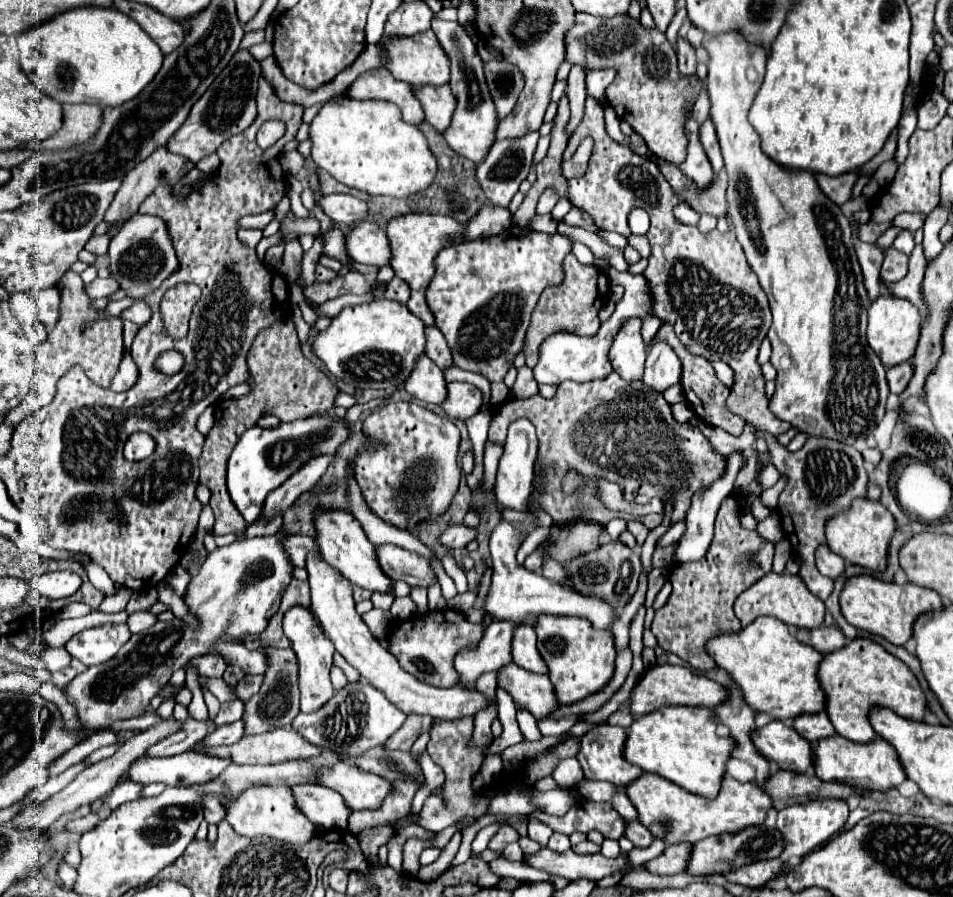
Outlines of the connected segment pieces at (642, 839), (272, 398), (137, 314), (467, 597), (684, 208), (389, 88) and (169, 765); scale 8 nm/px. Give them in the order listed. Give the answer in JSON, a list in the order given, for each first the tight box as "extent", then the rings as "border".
[{"extent":[626,821,654,847],"border":[[[628,821],[626,835],[636,847],[648,847],[654,841],[654,835],[640,821]]]},{"extent":[198,323,338,535],"border":[[[274,323],[262,329],[256,335],[246,361],[250,371],[246,381],[250,385],[250,393],[236,399],[222,399],[216,405],[214,427],[206,435],[204,449],[198,459],[200,483],[204,483],[212,491],[210,507],[216,517],[214,531],[218,531],[218,535],[242,533],[242,529],[246,527],[246,521],[240,517],[238,509],[234,509],[234,503],[226,493],[226,457],[230,455],[230,449],[234,449],[234,441],[238,441],[238,437],[246,429],[254,427],[258,417],[262,415],[274,413],[280,415],[280,421],[304,419],[316,411],[330,409],[338,393],[338,389],[330,383],[330,379],[302,355],[294,323]]]},{"extent":[122,301,150,325],"border":[[[138,301],[138,303],[134,303],[130,309],[122,311],[122,319],[134,321],[136,325],[144,325],[144,323],[150,319],[150,307],[148,307],[146,303]]]},{"extent":[448,587,478,613],"border":[[[476,587],[476,589],[468,589],[466,593],[458,593],[454,599],[450,599],[450,601],[448,601],[448,607],[462,609],[462,613],[464,613],[464,611],[468,611],[470,607],[474,607],[476,597],[478,597],[478,587]]]},{"extent":[676,203,700,225],"border":[[[688,203],[678,205],[678,209],[676,209],[676,217],[678,217],[678,221],[682,221],[684,225],[696,225],[698,219],[700,219],[700,215],[698,215]]]},{"extent":[344,69,424,125],"border":[[[372,69],[362,73],[344,91],[352,99],[384,99],[400,107],[402,119],[418,125],[424,119],[424,111],[418,99],[410,93],[410,83],[394,79],[386,69]]]},{"extent":[126,751,230,787],"border":[[[186,751],[180,755],[172,755],[172,757],[140,757],[126,769],[126,773],[128,773],[128,779],[138,785],[164,783],[168,787],[194,787],[194,785],[204,785],[204,783],[216,779],[228,765],[230,765],[230,761],[226,761],[226,759]]]}]

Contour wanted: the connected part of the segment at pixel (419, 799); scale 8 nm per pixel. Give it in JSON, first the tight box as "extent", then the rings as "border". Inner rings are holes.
{"extent":[412,751,444,813],"border":[[[424,751],[422,757],[420,757],[420,765],[422,765],[422,771],[424,771],[424,785],[422,789],[418,789],[418,793],[414,795],[414,801],[412,801],[412,813],[418,813],[422,809],[422,803],[426,797],[430,797],[438,787],[444,785],[444,771],[428,757],[428,753]]]}

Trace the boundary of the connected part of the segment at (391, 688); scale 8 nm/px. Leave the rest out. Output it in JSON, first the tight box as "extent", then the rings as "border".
{"extent":[306,553,486,721],"border":[[[308,553],[306,557],[306,571],[308,571],[308,583],[310,583],[310,593],[312,593],[312,609],[318,621],[322,623],[324,633],[332,639],[336,651],[344,655],[344,659],[360,673],[362,679],[366,679],[370,685],[376,689],[382,689],[390,701],[402,709],[404,713],[420,713],[420,715],[432,715],[436,719],[446,719],[454,721],[460,717],[470,717],[476,715],[482,707],[486,707],[484,695],[480,695],[476,689],[462,689],[460,685],[454,687],[432,687],[422,681],[418,681],[414,675],[406,673],[398,661],[392,657],[388,649],[384,649],[370,633],[362,617],[358,615],[354,607],[354,597],[352,597],[352,585],[334,569],[330,563],[324,561],[322,555],[318,553]]]}

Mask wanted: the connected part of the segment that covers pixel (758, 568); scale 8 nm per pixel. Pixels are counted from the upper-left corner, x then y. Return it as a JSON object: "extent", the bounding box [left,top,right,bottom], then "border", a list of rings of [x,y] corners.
{"extent":[652,495,774,669],"border":[[[728,495],[718,511],[714,539],[700,561],[692,563],[672,563],[670,583],[672,593],[664,607],[656,611],[652,621],[652,633],[664,651],[676,653],[692,669],[714,669],[714,659],[704,651],[706,637],[720,633],[724,629],[738,631],[740,619],[734,615],[736,597],[754,585],[760,577],[772,571],[774,545],[758,535],[758,531],[748,531],[740,525],[740,495]]]}

